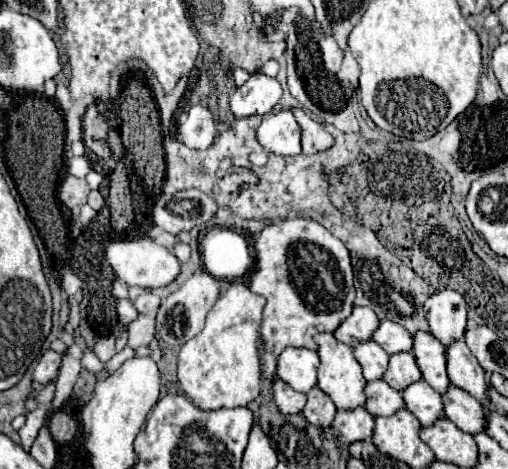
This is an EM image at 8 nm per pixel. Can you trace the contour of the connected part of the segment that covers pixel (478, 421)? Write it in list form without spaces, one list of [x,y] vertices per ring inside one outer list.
[[[450,384],[442,394],[444,416],[452,420],[460,430],[476,434],[484,430],[484,406],[466,390]]]

